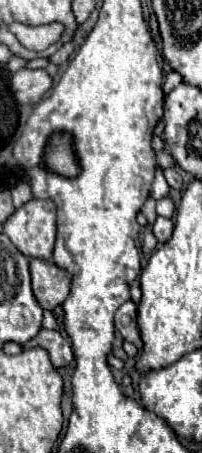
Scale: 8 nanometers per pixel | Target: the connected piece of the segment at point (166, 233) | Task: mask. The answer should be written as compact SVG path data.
M157 218L155 220L155 224L153 224L153 232L155 232L155 236L157 236L157 240L159 242L165 242L165 240L169 240L169 236L173 234L173 222L169 220L169 218Z

